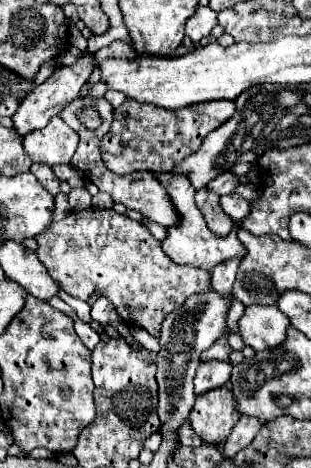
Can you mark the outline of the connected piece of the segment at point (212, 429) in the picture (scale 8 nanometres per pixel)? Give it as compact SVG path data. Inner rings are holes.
M229 386L209 390L203 396L197 396L195 410L191 410L189 424L197 436L213 446L223 446L233 426L239 422L241 414Z

